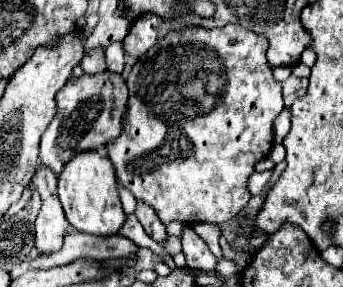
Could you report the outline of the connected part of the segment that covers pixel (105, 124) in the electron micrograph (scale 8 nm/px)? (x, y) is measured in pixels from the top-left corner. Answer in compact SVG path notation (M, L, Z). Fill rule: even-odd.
M110 70L100 72L100 74L82 74L78 78L70 78L66 82L66 86L56 94L56 102L58 102L58 112L54 116L54 120L48 124L46 132L42 134L42 142L40 142L40 162L46 164L48 168L52 168L56 174L62 172L64 164L78 152L84 150L98 150L102 146L108 144L110 138L116 138L122 130L122 114L126 112L126 100L128 100L128 88L126 82L120 74L114 74Z

